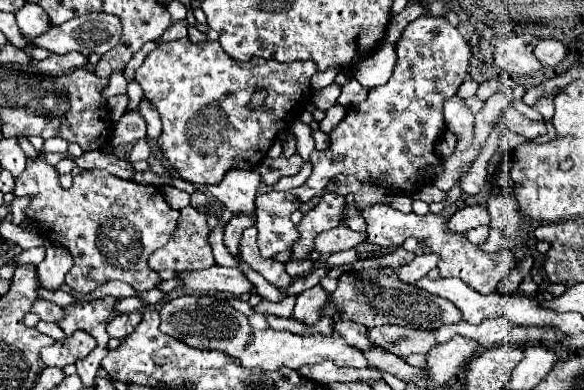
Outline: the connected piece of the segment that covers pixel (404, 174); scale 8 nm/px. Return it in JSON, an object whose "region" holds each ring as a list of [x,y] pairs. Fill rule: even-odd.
{"region":[[[420,16],[402,32],[396,56],[398,62],[392,78],[384,86],[372,88],[364,102],[348,110],[346,118],[330,132],[330,146],[326,150],[312,152],[314,170],[310,178],[298,188],[258,196],[256,228],[258,248],[264,258],[292,248],[298,230],[290,214],[298,210],[298,204],[320,194],[336,174],[352,174],[360,182],[382,186],[388,192],[404,192],[414,188],[420,168],[442,162],[434,154],[436,136],[444,132],[442,108],[468,74],[470,46],[446,18]]]}

